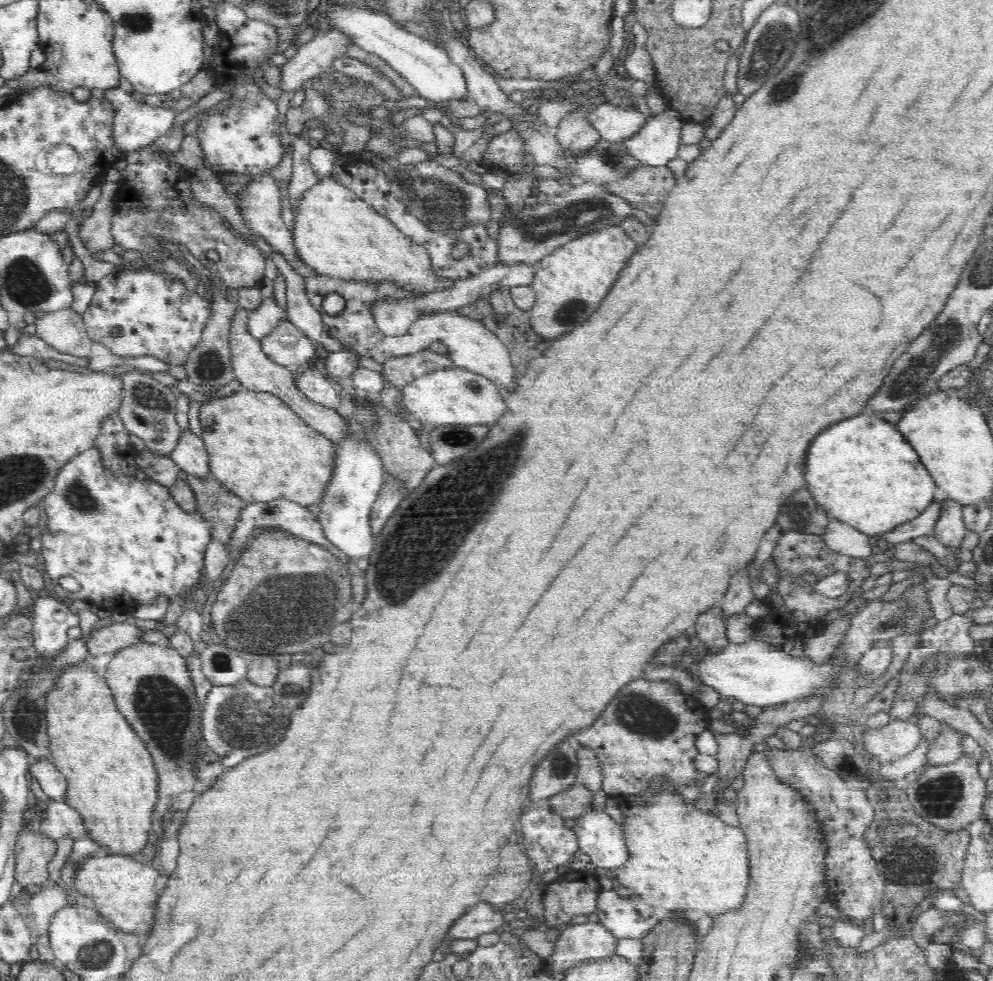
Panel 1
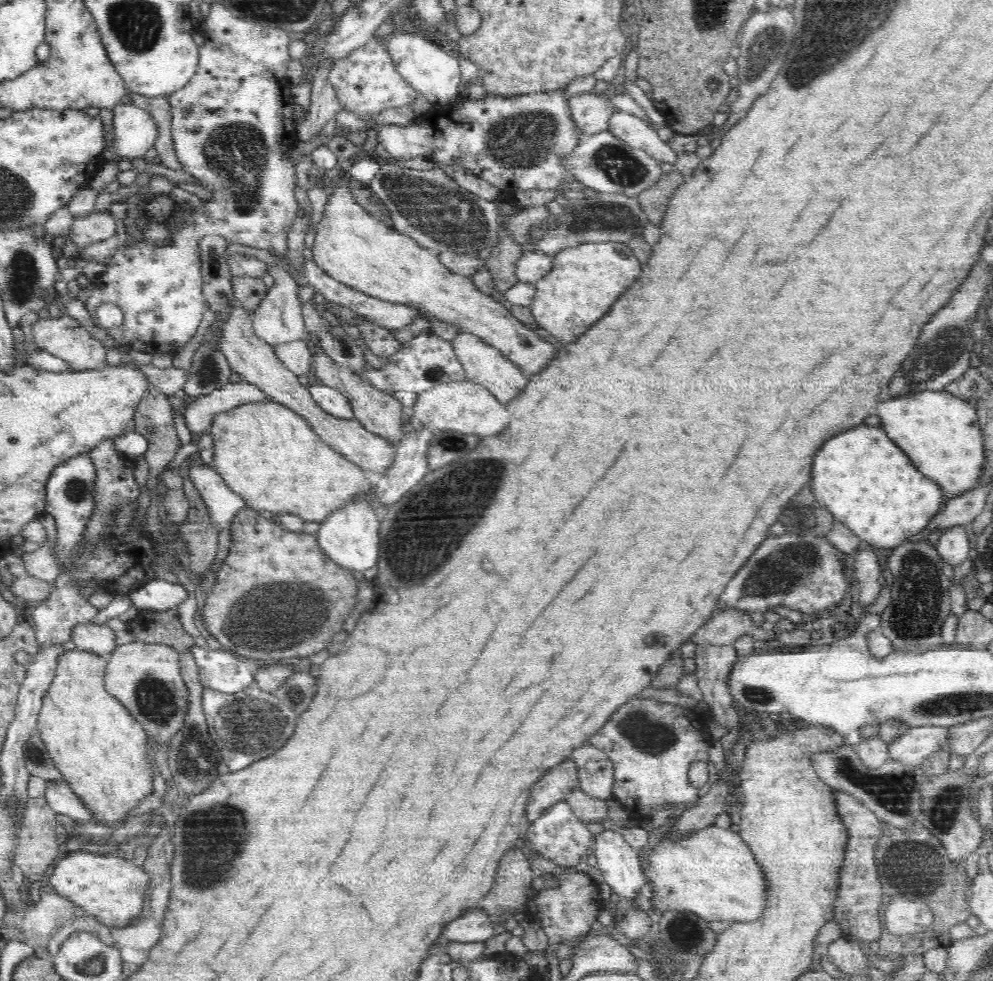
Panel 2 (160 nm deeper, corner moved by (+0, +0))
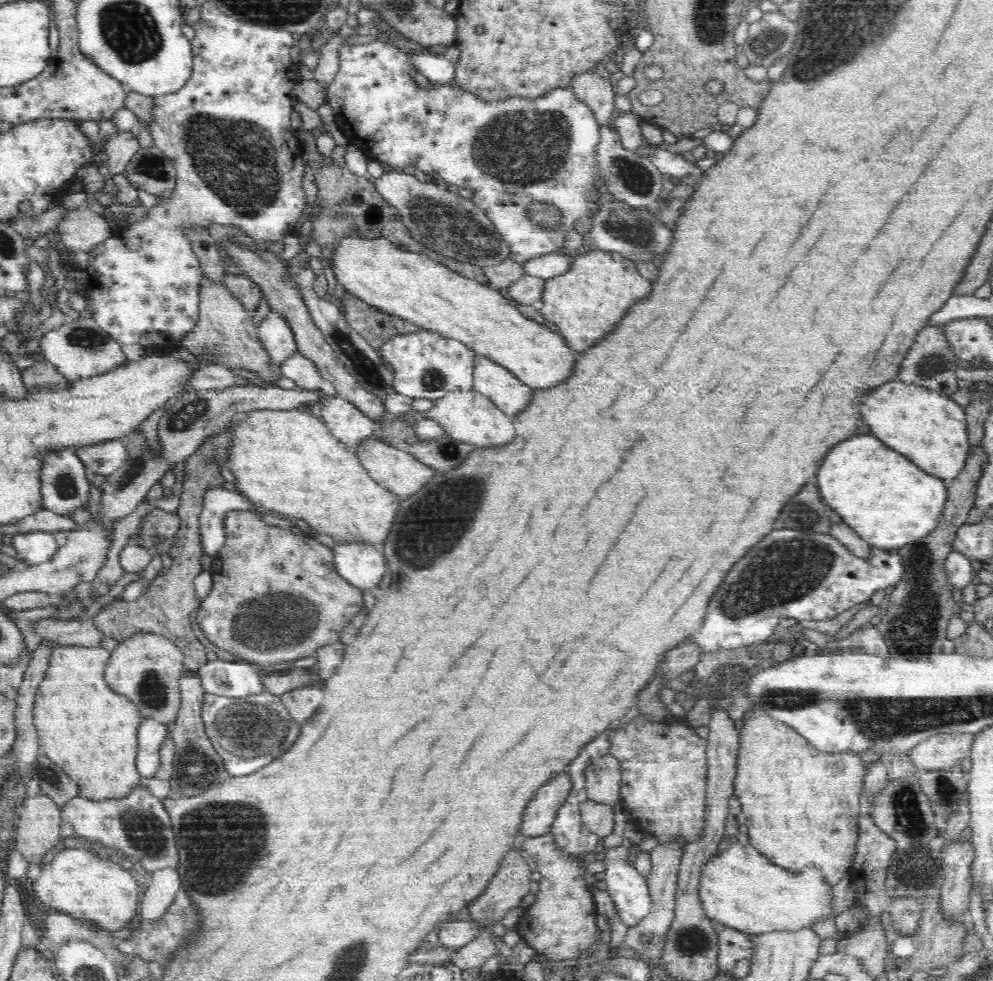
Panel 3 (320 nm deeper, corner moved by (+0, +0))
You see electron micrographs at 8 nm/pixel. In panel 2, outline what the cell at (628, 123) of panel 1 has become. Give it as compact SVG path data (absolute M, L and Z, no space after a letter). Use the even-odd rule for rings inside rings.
M615 109L608 124L608 130L615 137L634 148L645 150L658 163L668 163L672 166L676 163L676 152L658 137L659 129L647 119L640 119Z

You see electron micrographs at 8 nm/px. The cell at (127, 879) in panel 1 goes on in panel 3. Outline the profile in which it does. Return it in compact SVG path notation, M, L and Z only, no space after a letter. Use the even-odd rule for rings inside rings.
M68 848L34 871L32 888L40 902L73 918L94 920L104 930L120 930L136 916L142 890L131 872L92 852Z

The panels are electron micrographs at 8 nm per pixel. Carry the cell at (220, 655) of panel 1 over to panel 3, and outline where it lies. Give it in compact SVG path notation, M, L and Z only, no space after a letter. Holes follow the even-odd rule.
M206 661L199 668L199 677L206 693L240 698L265 691L260 672L246 661Z

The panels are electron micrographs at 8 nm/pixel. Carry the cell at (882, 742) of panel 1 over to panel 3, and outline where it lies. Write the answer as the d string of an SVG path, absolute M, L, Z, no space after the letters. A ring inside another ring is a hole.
M939 733L916 744L908 754L918 771L950 769L970 757L975 735Z

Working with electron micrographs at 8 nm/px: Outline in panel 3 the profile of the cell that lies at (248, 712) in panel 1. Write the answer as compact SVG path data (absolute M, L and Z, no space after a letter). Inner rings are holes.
M264 691L240 698L205 693L202 705L205 733L232 776L252 774L282 756L294 744L300 724L292 720L279 696Z

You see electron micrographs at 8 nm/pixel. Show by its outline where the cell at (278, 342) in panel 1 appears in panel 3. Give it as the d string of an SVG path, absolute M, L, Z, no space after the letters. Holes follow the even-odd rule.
M296 352L280 367L280 374L294 381L297 389L305 389L312 391L323 391L330 396L335 393L335 389L330 383L322 379L317 367L302 354Z

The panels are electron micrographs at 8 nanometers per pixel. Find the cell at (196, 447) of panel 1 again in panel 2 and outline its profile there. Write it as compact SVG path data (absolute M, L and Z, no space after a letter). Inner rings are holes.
M193 465L189 478L209 506L210 519L220 530L228 528L232 519L247 507L238 495L230 491L223 478L215 471L214 465Z

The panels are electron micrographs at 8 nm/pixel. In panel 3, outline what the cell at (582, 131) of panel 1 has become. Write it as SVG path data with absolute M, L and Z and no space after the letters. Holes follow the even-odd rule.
M590 70L580 74L566 86L574 93L579 102L587 104L590 112L594 115L596 123L600 126L608 124L614 112L614 87L615 82L600 77L598 72Z

